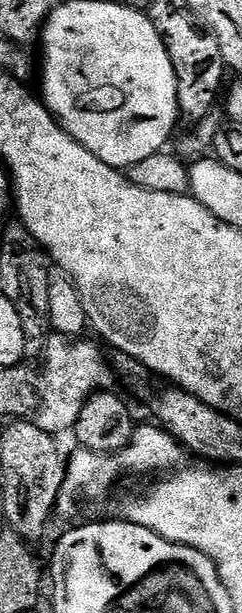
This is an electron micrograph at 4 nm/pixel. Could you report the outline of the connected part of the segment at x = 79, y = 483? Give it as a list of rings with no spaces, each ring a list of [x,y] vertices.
[[[156,423],[151,424],[137,424],[128,446],[115,455],[77,448],[76,454],[73,457],[69,456],[66,461],[63,496],[67,498],[76,497],[79,493],[108,493],[112,489],[112,484],[123,473],[156,473],[159,469],[174,468],[183,457],[186,457],[185,450],[175,437],[168,434],[167,429]]]

